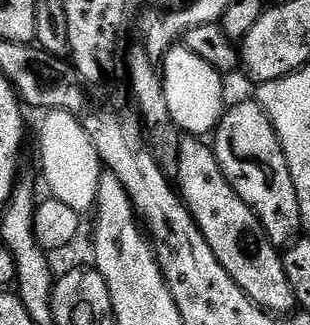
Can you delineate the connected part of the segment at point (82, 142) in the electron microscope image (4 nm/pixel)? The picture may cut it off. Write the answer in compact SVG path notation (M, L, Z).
M48 112L39 128L39 156L43 159L43 180L57 202L65 202L69 210L80 214L92 211L105 165L91 141L91 133L83 129L82 119L74 112Z

